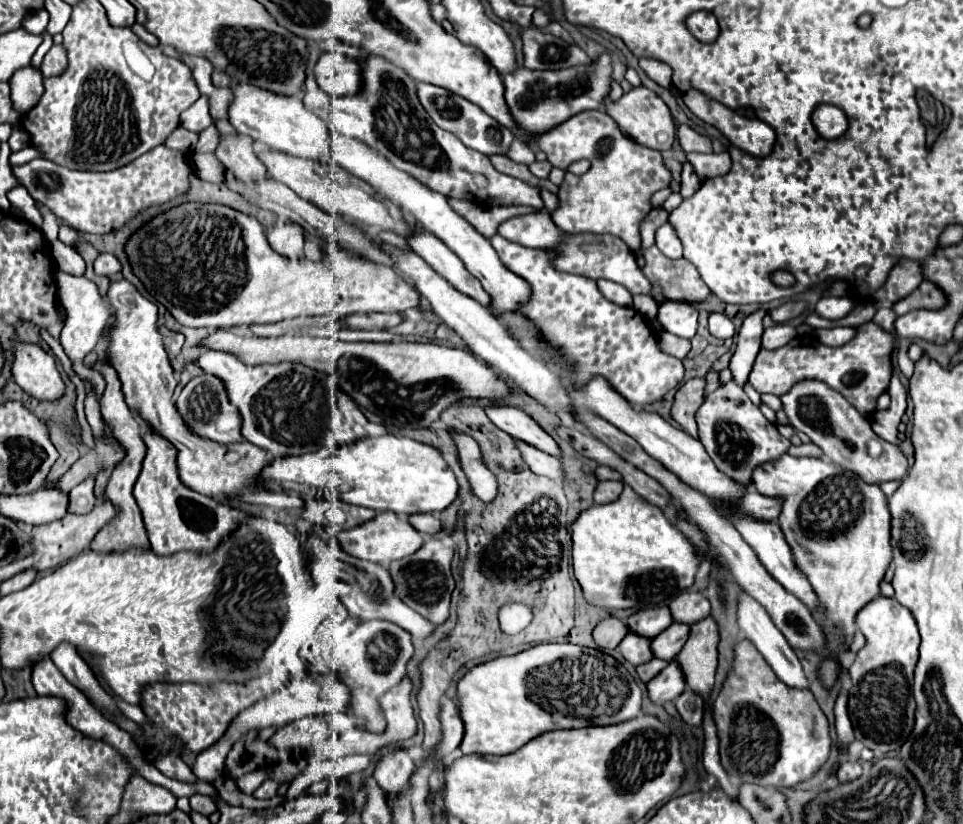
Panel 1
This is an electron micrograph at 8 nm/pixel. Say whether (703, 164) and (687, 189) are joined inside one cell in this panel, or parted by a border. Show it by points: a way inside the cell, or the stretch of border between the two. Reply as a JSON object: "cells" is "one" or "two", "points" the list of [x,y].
{"cells":"two","points":[[684,161],[690,163],[690,165],[693,167],[694,173],[696,173],[696,175],[702,181]]}

